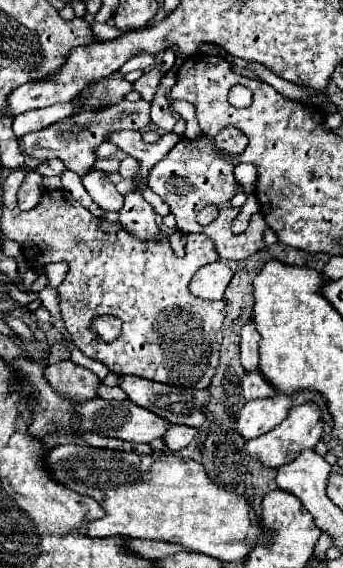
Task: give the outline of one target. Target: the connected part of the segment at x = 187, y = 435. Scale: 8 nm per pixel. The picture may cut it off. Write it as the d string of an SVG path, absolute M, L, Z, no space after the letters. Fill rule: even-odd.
M171 426L165 434L165 444L171 452L179 452L181 448L185 448L197 434L197 428L191 428L191 426Z

